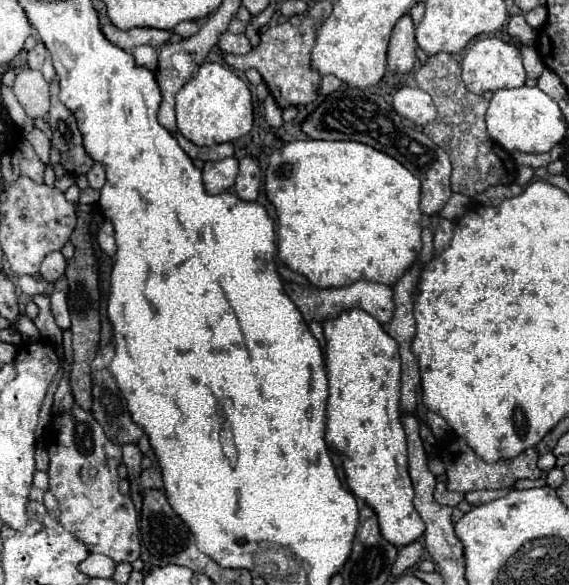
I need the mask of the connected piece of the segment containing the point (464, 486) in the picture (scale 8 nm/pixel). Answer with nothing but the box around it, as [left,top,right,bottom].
[447,448,541,492]

